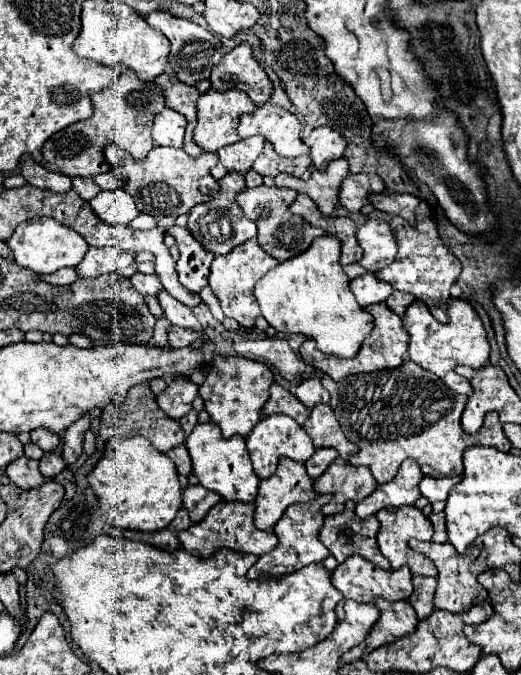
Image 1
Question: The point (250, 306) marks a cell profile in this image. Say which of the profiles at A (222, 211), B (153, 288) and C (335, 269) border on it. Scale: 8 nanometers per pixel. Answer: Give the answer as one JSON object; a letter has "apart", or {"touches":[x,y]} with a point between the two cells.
{"A":{"touches":[234,246]},"B":"apart","C":{"touches":[256,283]}}

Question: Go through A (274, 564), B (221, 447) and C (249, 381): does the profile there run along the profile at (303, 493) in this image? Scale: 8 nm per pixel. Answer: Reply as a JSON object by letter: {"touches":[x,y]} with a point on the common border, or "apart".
{"A":{"touches":[291,505]},"B":{"touches":[257,490]},"C":"apart"}

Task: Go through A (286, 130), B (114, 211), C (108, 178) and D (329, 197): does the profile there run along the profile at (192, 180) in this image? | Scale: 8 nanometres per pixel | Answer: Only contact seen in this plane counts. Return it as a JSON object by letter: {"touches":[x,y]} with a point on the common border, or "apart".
{"A":"apart","B":{"touches":[132,198]},"C":{"touches":[120,175]},"D":"apart"}

